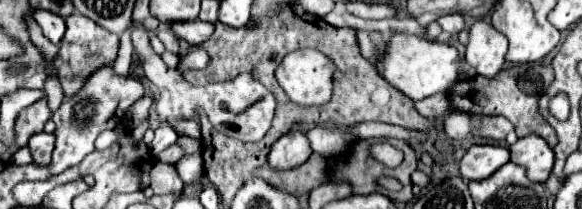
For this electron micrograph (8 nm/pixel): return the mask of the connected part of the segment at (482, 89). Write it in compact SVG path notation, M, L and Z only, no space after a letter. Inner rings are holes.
M542 63L514 65L508 69L502 69L492 79L476 75L476 79L456 81L448 89L448 97L450 97L452 111L470 113L470 115L504 115L506 119L510 119L514 123L518 137L526 137L526 135L534 133L534 135L540 135L542 139L546 139L546 143L550 147L556 147L558 145L556 131L548 121L544 121L544 117L538 111L538 101L548 91L552 81L554 81L554 71L550 65L542 65ZM518 79L524 79L524 89Z

